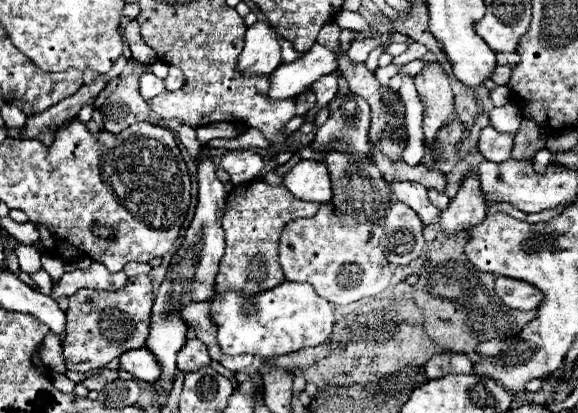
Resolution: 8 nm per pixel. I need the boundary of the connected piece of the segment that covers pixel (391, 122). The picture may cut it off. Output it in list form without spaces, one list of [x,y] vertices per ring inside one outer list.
[[[340,56],[340,70],[344,72],[344,78],[348,80],[348,88],[350,92],[362,96],[368,104],[370,104],[370,130],[368,130],[368,140],[370,144],[378,144],[378,140],[382,136],[394,138],[394,140],[408,140],[408,132],[406,132],[406,122],[404,122],[404,102],[400,100],[398,92],[394,92],[388,86],[382,86],[374,72],[370,72],[366,68],[366,64],[352,64],[348,60],[348,56]]]

